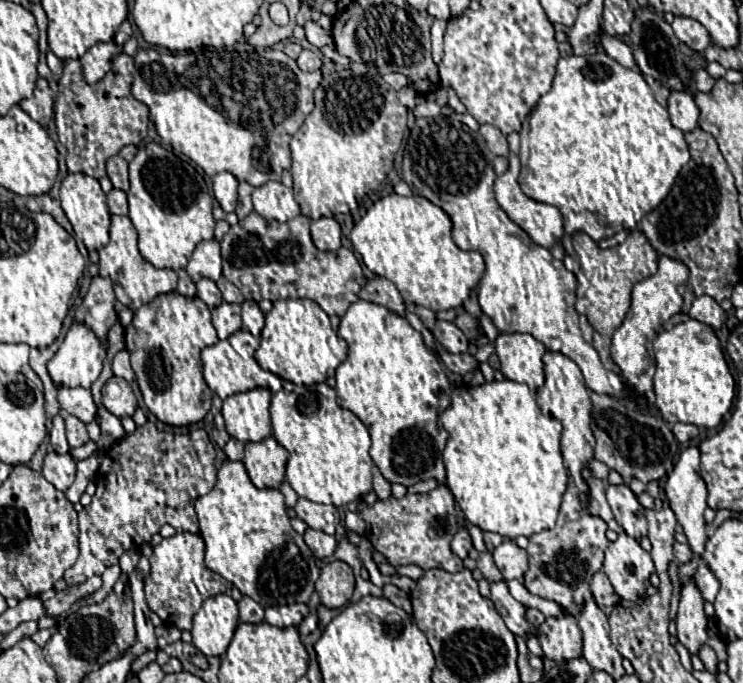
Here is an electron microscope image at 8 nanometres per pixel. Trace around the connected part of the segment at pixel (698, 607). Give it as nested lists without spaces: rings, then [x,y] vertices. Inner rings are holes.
[[[691,581],[687,589],[681,589],[679,613],[677,613],[677,637],[691,655],[707,643],[707,617],[703,613],[703,597],[697,585]]]

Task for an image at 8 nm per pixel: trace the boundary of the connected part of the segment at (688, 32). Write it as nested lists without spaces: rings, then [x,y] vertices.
[[[675,17],[671,25],[673,25],[673,31],[675,31],[677,39],[697,53],[703,53],[707,49],[707,45],[711,43],[711,37],[709,37],[707,29],[695,19]]]

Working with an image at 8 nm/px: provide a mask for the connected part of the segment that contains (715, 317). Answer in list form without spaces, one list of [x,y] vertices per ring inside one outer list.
[[[703,295],[703,297],[697,297],[693,301],[689,317],[697,319],[697,321],[701,321],[717,331],[717,329],[721,329],[723,321],[725,321],[725,311],[719,307],[719,303],[713,297]]]

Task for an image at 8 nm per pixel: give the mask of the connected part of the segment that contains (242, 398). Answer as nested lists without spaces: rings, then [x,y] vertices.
[[[253,389],[227,397],[221,413],[229,437],[241,443],[257,443],[271,437],[269,401],[271,393],[267,389]]]

